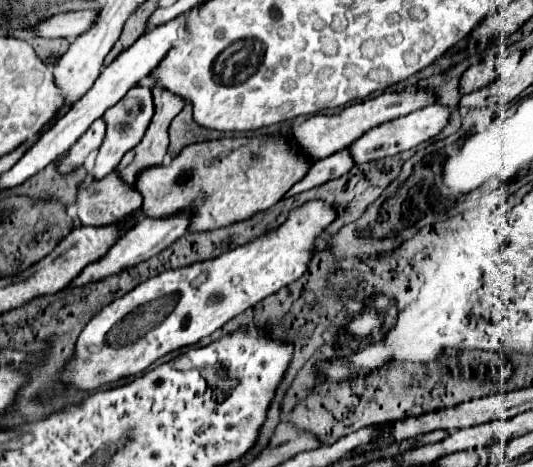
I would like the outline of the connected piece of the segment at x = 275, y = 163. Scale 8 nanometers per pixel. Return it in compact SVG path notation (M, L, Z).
M273 136L261 138L223 138L187 146L169 166L163 168L147 168L143 176L139 176L139 192L143 196L143 216L145 218L167 218L185 212L189 216L189 232L209 232L217 228L225 228L237 222L245 222L259 212L265 212L275 202L279 202L285 192L299 182L311 164L307 160L299 160L295 152L291 152L291 144L283 140L275 140Z

